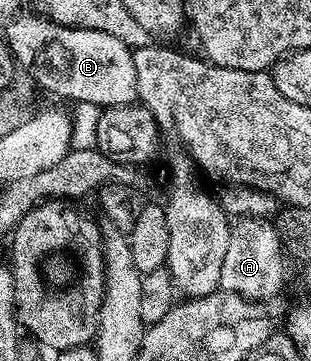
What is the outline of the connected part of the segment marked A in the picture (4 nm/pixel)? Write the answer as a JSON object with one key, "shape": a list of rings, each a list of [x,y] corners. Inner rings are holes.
{"shape":[[[255,215],[239,218],[230,229],[228,253],[224,253],[224,266],[220,269],[219,288],[243,295],[246,299],[270,301],[282,287],[286,262],[288,259],[284,254],[282,238],[269,218],[261,219]]]}

